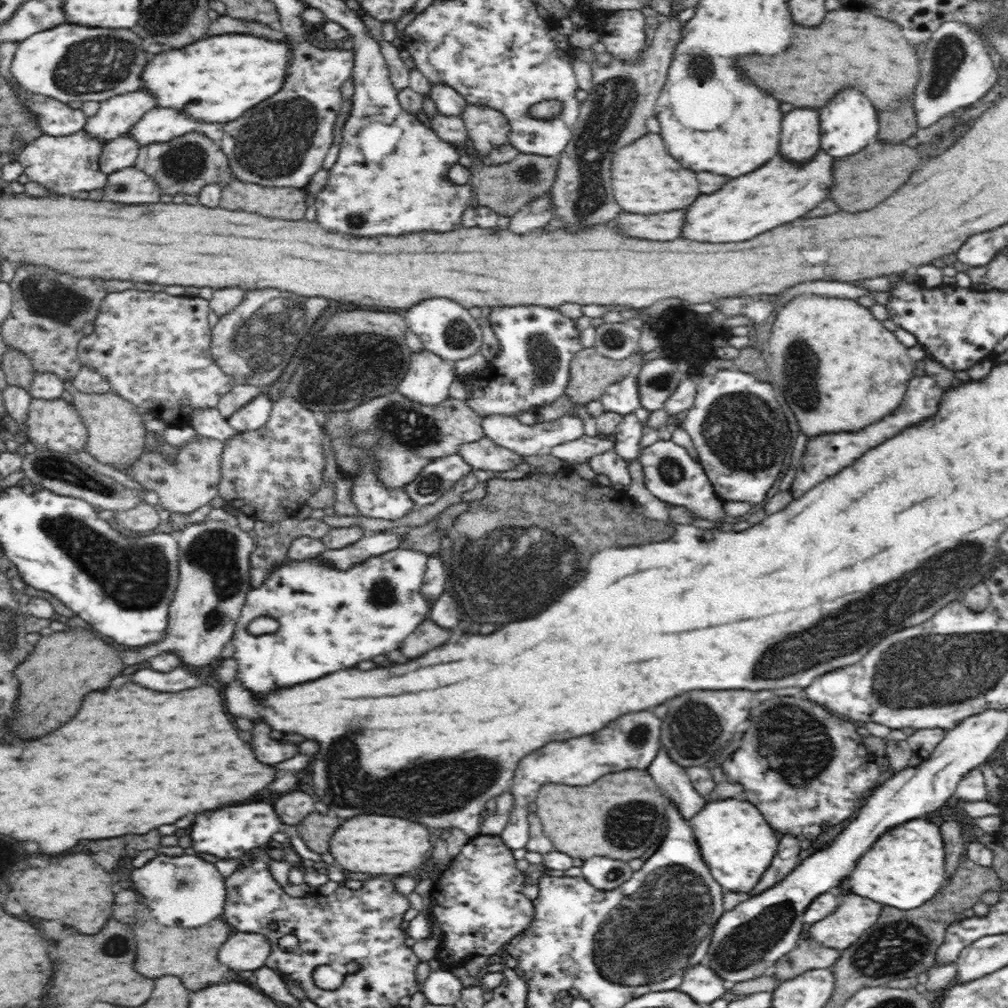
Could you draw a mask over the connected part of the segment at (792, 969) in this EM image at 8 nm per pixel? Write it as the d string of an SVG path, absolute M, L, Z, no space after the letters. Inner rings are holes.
M812 938L800 940L799 945L791 953L777 961L770 972L780 979L779 982L782 982L796 978L808 970L830 968L840 956L841 952L828 949Z

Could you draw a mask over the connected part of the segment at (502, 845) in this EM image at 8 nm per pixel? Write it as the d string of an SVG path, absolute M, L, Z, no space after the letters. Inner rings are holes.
M496 831L490 835L475 835L434 878L429 896L431 912L443 932L436 958L446 966L446 970L465 965L472 954L480 954L484 957L495 955L504 944L523 935L534 922L535 905L533 900L522 894L525 876L517 866L518 861L514 859L513 851Z

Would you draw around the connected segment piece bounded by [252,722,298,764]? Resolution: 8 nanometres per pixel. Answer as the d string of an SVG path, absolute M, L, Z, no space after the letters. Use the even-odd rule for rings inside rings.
M264 722L254 724L252 746L256 746L256 754L260 754L260 758L264 758L264 762L268 762L268 764L278 764L278 762L284 762L298 754L298 748L294 744L272 740L270 728Z

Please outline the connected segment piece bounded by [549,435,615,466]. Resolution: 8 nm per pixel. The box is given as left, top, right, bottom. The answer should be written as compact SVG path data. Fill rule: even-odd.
M584 435L574 441L563 442L558 446L553 446L549 453L573 466L574 464L588 463L594 456L614 450L614 441L611 441L611 439L600 439L596 436Z

